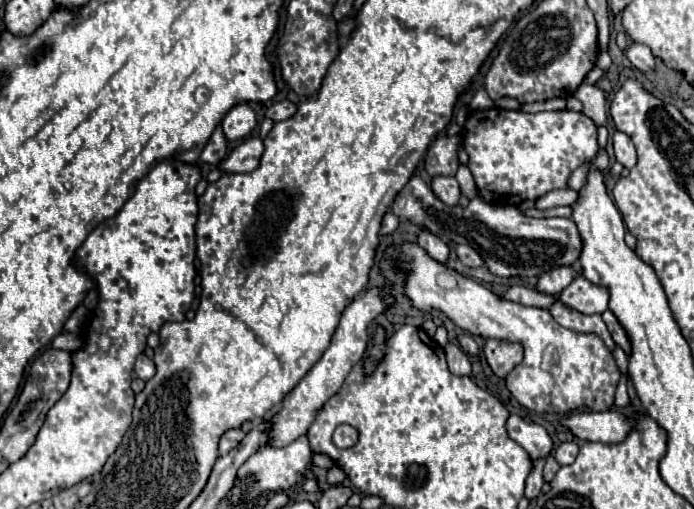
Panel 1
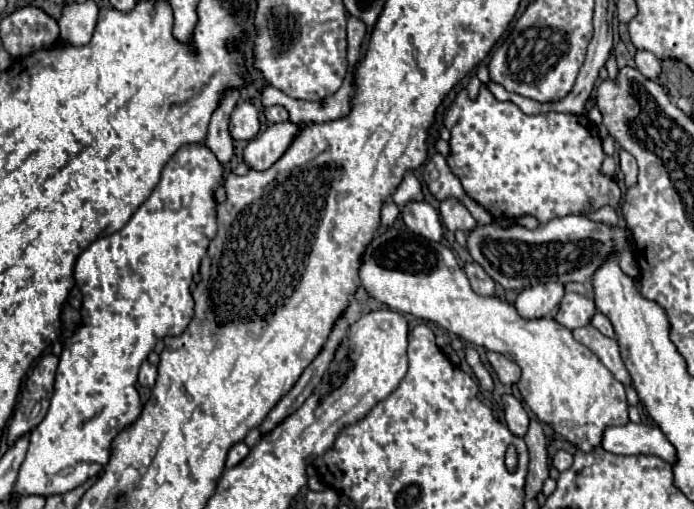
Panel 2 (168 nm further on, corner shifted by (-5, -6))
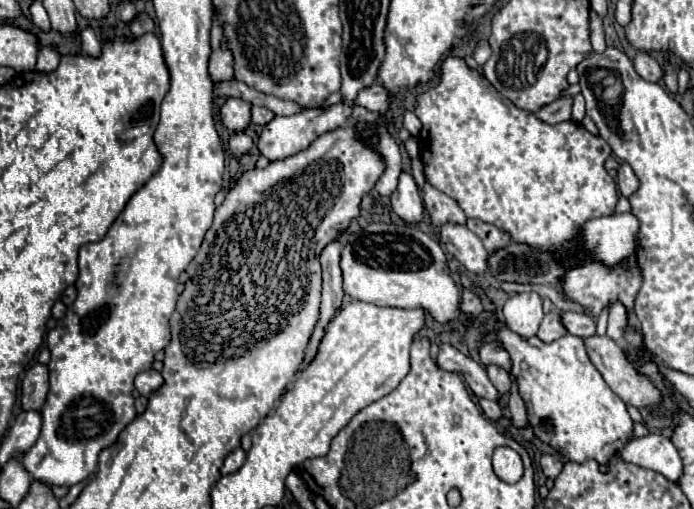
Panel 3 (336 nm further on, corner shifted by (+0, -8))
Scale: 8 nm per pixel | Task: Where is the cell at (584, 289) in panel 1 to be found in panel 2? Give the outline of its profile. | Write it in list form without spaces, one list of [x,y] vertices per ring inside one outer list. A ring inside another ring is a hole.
[[[565,293],[555,321],[559,321],[567,329],[577,329],[589,325],[593,313],[597,313],[597,307],[591,297],[581,293]]]

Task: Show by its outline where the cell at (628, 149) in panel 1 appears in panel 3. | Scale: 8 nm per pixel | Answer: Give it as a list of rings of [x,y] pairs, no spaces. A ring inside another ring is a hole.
[[[620,163],[620,167],[618,167],[618,189],[620,189],[620,193],[624,197],[630,197],[638,189],[638,185],[640,185],[640,181],[634,175],[632,167],[628,163]]]

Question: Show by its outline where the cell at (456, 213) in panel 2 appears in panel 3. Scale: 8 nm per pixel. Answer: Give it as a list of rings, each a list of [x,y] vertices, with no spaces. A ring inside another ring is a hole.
[[[442,225],[440,241],[444,243],[446,251],[468,269],[468,273],[484,275],[488,271],[488,251],[466,225]]]

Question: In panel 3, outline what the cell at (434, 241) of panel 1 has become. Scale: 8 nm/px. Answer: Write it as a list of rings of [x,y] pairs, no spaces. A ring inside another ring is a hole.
[[[406,171],[400,173],[398,187],[390,195],[390,201],[392,201],[392,211],[400,219],[404,219],[406,223],[414,225],[414,223],[418,223],[422,219],[422,213],[424,213],[422,199],[420,199],[418,187],[416,187],[416,181],[414,181],[414,177],[410,173],[406,173]]]

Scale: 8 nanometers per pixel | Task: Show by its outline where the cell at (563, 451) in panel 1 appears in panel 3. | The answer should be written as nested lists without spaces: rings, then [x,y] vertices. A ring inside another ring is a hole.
[[[542,455],[542,459],[540,459],[540,467],[542,467],[542,471],[544,471],[546,477],[554,479],[554,477],[560,475],[564,463],[562,463],[558,457],[554,457],[554,455]]]

